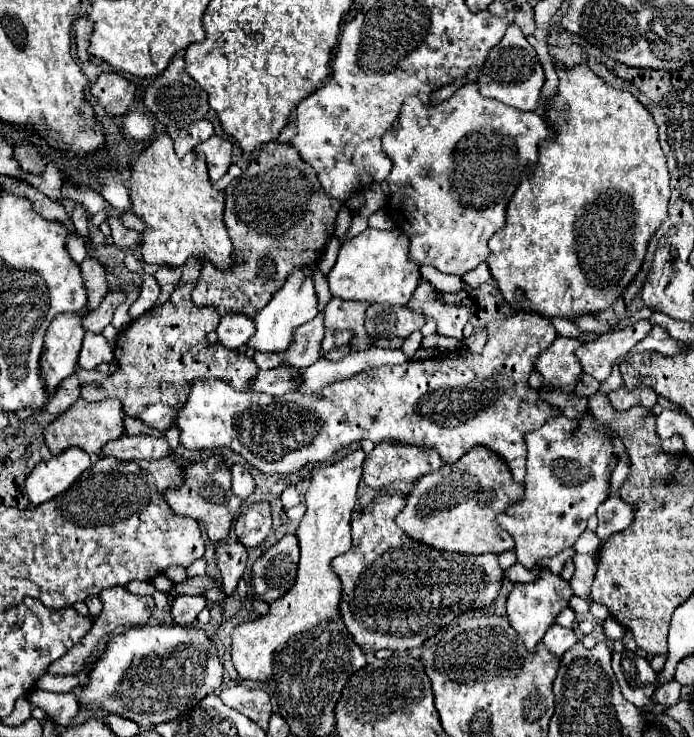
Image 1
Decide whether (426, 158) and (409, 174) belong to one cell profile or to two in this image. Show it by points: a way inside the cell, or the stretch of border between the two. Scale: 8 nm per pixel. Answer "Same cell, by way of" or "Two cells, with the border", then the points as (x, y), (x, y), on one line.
Same cell, by way of (416, 162)

